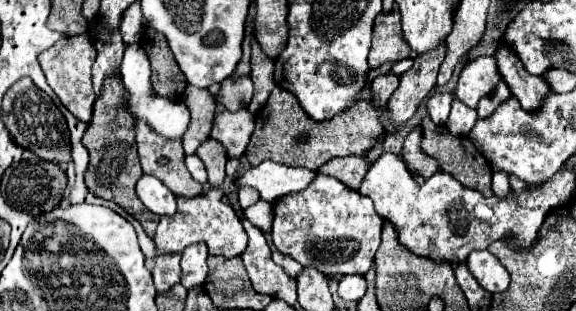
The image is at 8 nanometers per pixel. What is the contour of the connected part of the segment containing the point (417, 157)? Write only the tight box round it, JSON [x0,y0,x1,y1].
[401,126,439,178]

